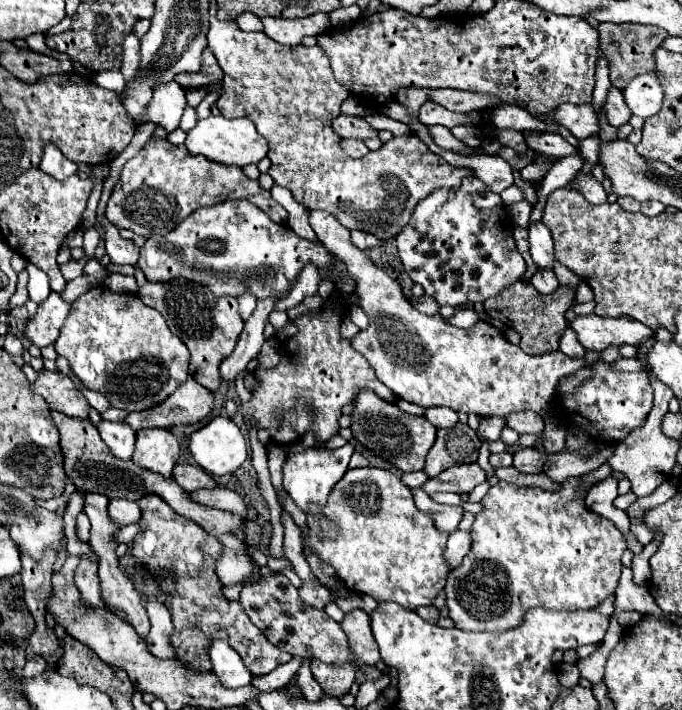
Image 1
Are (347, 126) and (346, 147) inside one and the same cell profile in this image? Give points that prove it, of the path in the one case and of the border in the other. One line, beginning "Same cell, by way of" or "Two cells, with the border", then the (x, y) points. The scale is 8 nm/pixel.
Two cells, with the border (340, 140), (356, 139), (362, 141), (370, 149), (370, 151)

